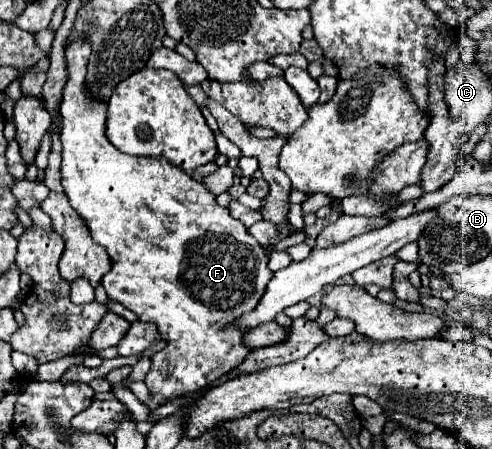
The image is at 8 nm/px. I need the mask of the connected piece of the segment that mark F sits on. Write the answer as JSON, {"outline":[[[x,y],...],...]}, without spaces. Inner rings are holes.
{"outline":[[[84,24],[84,36],[76,36],[76,40],[64,46],[66,84],[60,104],[60,140],[64,148],[62,184],[68,192],[72,208],[76,208],[76,212],[86,222],[92,240],[104,246],[112,260],[112,270],[102,278],[110,300],[116,300],[128,310],[136,312],[142,322],[154,322],[160,336],[168,342],[164,350],[156,352],[150,358],[152,368],[146,376],[146,386],[152,392],[152,398],[146,402],[146,406],[154,410],[160,404],[166,404],[170,398],[204,388],[216,378],[228,374],[246,358],[250,350],[242,344],[244,332],[224,332],[224,328],[244,312],[256,308],[274,272],[270,272],[266,266],[266,248],[256,244],[248,228],[240,220],[232,218],[228,208],[222,208],[216,202],[216,196],[202,182],[182,172],[182,168],[168,164],[168,160],[128,156],[110,144],[110,140],[106,138],[108,100],[92,100],[92,96],[88,96],[88,90],[84,88],[84,76],[90,56],[88,36],[94,30],[96,24]]]}

